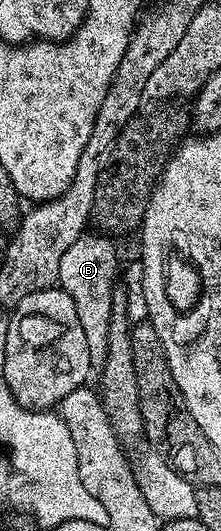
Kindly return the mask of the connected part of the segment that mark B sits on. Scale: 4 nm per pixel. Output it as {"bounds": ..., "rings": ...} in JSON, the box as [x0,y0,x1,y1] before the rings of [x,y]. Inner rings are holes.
{"bounds":[57,232,119,366],"rings":[[[84,232],[61,255],[61,271],[57,282],[58,288],[64,289],[73,299],[73,307],[77,307],[77,319],[81,319],[81,331],[85,331],[85,343],[89,347],[92,366],[102,366],[107,354],[107,333],[109,331],[109,315],[113,307],[113,291],[117,288],[115,268],[119,265],[119,257],[115,254],[116,242],[102,232]]]}

